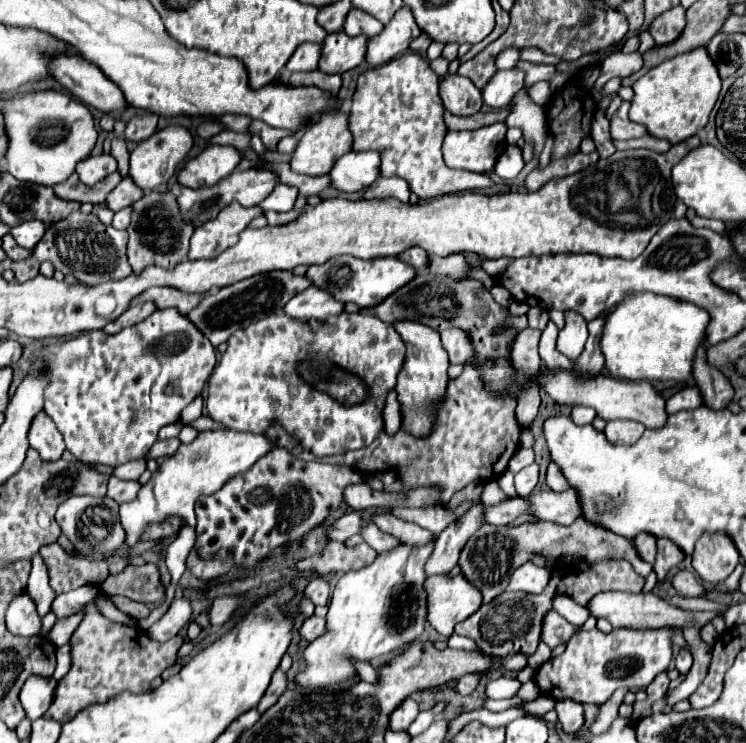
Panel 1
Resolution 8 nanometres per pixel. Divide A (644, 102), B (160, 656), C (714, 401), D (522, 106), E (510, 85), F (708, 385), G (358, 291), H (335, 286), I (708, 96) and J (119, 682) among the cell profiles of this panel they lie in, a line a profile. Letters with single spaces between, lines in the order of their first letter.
A I
B J
C F
D
E
G H

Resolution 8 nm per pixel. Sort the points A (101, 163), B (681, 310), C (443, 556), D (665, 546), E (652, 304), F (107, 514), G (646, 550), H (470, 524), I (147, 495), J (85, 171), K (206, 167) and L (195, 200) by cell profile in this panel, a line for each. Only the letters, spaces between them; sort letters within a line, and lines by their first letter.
A J
B E
C H
D
F
G
I
K
L

